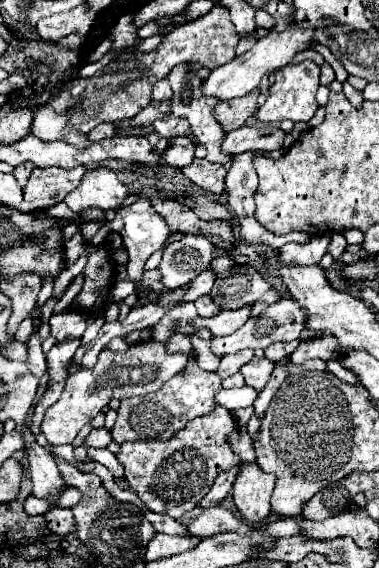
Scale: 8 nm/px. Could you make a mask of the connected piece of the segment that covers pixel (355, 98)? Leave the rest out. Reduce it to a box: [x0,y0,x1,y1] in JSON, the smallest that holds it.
[343,82,363,108]

